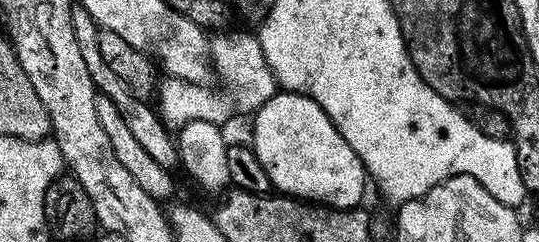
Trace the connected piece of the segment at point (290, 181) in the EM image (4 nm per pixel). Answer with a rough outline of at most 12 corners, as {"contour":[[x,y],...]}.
{"contour":[[280,90],[250,147],[277,193],[361,203],[364,164],[318,102]]}

